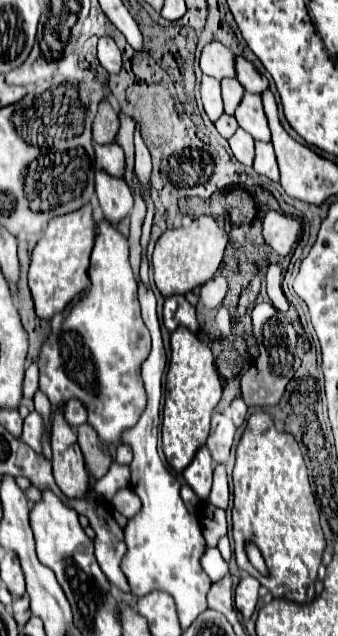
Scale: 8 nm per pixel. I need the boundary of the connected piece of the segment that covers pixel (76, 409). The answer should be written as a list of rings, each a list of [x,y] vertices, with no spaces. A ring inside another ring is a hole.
[[[69,399],[65,403],[65,419],[67,423],[75,429],[79,427],[81,423],[87,423],[87,411],[85,411],[85,405],[79,403],[77,399]]]

